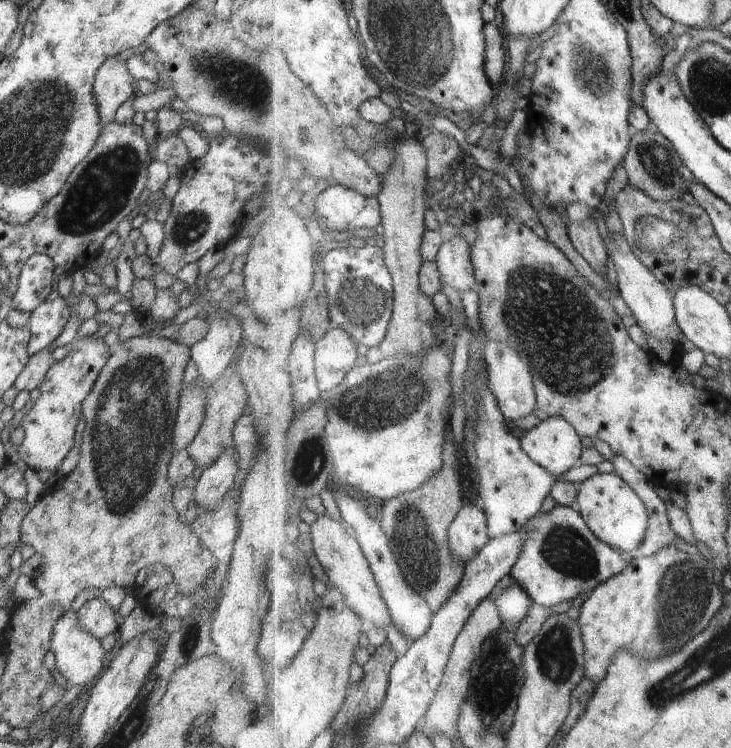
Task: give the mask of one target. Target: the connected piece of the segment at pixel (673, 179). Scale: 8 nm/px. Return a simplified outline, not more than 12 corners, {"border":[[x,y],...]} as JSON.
{"border":[[658,128],[635,132],[629,182],[670,202],[690,191],[684,160]]}

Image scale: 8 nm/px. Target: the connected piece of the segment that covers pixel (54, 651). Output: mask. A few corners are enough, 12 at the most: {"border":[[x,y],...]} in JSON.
{"border":[[67,611],[50,653],[68,687],[91,686],[103,672],[101,642]]}

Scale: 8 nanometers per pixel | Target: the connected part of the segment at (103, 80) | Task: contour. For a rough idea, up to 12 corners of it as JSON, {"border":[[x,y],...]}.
{"border":[[108,58],[95,75],[99,124],[115,122],[136,95],[125,61]]}

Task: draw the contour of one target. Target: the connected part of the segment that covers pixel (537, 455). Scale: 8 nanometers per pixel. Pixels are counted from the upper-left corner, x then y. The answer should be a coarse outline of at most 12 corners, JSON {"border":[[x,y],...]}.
{"border":[[564,416],[522,438],[524,450],[562,476],[582,463],[582,438]]}

